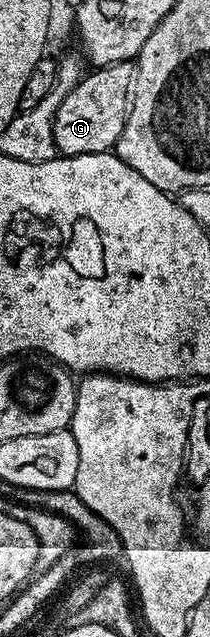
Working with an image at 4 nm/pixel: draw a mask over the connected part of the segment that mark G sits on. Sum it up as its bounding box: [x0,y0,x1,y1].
[53,63,135,156]

